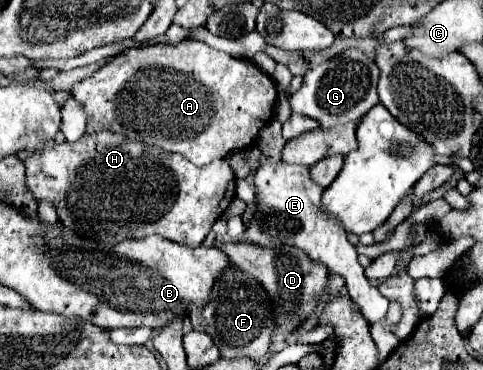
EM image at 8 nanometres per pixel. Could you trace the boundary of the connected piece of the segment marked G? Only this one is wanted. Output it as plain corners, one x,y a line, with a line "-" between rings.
350,48
344,54
334,56
308,70
302,88
290,96
290,108
294,114
302,114
318,120
324,128
334,128
338,124
358,120
374,104
380,102
376,92
378,78
380,78
380,70
376,62
370,60
364,52

